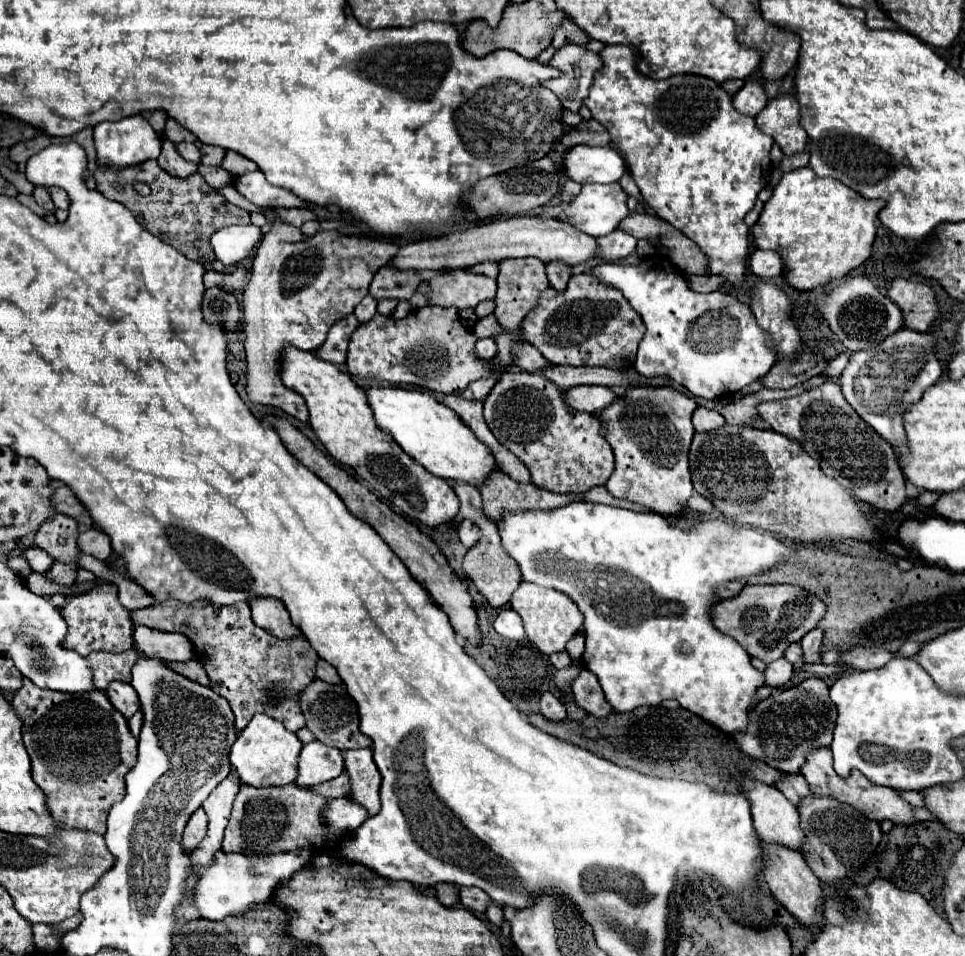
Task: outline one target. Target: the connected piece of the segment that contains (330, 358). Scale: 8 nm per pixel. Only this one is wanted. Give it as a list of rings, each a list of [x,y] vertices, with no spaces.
[[[354,315],[342,317],[342,321],[330,327],[324,345],[318,347],[318,351],[314,351],[316,357],[328,363],[334,363],[334,365],[342,365],[346,361],[346,349],[348,349],[350,335],[356,327],[358,327],[358,319]]]

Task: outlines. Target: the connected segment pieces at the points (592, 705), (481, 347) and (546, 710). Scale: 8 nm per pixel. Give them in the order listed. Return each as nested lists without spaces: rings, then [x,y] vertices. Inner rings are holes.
[[[582,669],[582,673],[574,679],[572,691],[574,691],[576,703],[586,713],[590,713],[594,717],[606,717],[608,713],[612,713],[612,707],[608,705],[604,691],[598,683],[598,677],[594,673],[590,673],[588,669]]]
[[[480,339],[476,343],[476,351],[482,359],[492,359],[496,355],[496,341],[494,339]]]
[[[542,693],[542,697],[540,697],[540,713],[550,721],[564,721],[566,719],[564,703],[552,693]]]

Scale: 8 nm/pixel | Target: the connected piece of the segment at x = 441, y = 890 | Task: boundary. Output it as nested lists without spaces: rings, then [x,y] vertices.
[[[440,883],[434,887],[436,889],[436,899],[442,903],[442,905],[456,905],[460,899],[456,899],[456,891],[458,891],[458,885],[452,885],[452,883]]]

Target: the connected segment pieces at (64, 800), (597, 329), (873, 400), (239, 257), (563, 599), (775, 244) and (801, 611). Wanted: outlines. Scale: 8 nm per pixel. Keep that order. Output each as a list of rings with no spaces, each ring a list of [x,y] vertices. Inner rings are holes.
[[[24,679],[24,685],[16,691],[12,701],[14,711],[22,719],[24,745],[32,761],[32,777],[38,787],[48,795],[50,813],[64,825],[82,831],[106,833],[106,817],[114,803],[126,795],[126,773],[136,765],[138,741],[128,729],[126,717],[114,709],[106,691],[88,691],[88,693],[60,693],[50,689],[40,689],[30,679]]]
[[[578,273],[570,277],[562,293],[548,287],[538,297],[538,305],[522,321],[518,333],[522,333],[522,337],[552,365],[588,365],[626,371],[634,367],[636,349],[646,327],[618,289],[600,283],[590,273]]]
[[[900,329],[886,341],[882,341],[876,351],[864,349],[850,355],[846,369],[840,375],[840,387],[844,399],[854,407],[854,411],[874,427],[892,447],[904,441],[902,429],[902,413],[916,401],[920,401],[922,393],[932,387],[940,375],[942,367],[934,353],[936,337],[920,335],[910,329]]]
[[[230,225],[220,229],[216,235],[212,235],[212,247],[226,267],[238,265],[246,257],[252,255],[252,249],[258,245],[258,241],[264,237],[260,227],[250,225]]]
[[[522,581],[520,587],[512,595],[510,607],[520,613],[522,621],[524,621],[524,629],[528,629],[526,631],[528,639],[546,655],[564,651],[566,641],[574,633],[578,633],[578,629],[582,627],[582,613],[578,611],[574,601],[570,601],[564,593],[558,593],[554,589],[546,589],[546,587],[534,585],[534,583]]]
[[[802,167],[790,173],[784,173],[780,183],[774,187],[772,197],[766,201],[764,211],[758,223],[752,227],[754,245],[764,251],[776,251],[784,263],[784,279],[796,291],[812,291],[834,279],[846,277],[852,269],[860,267],[872,251],[876,237],[876,217],[886,203],[880,199],[864,199],[854,193],[850,187],[834,179],[822,179],[812,173],[810,167]]]
[[[746,585],[742,591],[730,599],[720,599],[714,603],[710,617],[714,627],[734,637],[750,657],[758,657],[764,663],[776,661],[782,657],[786,645],[796,643],[816,627],[822,619],[824,605],[818,597],[812,597],[800,587],[792,585]]]

